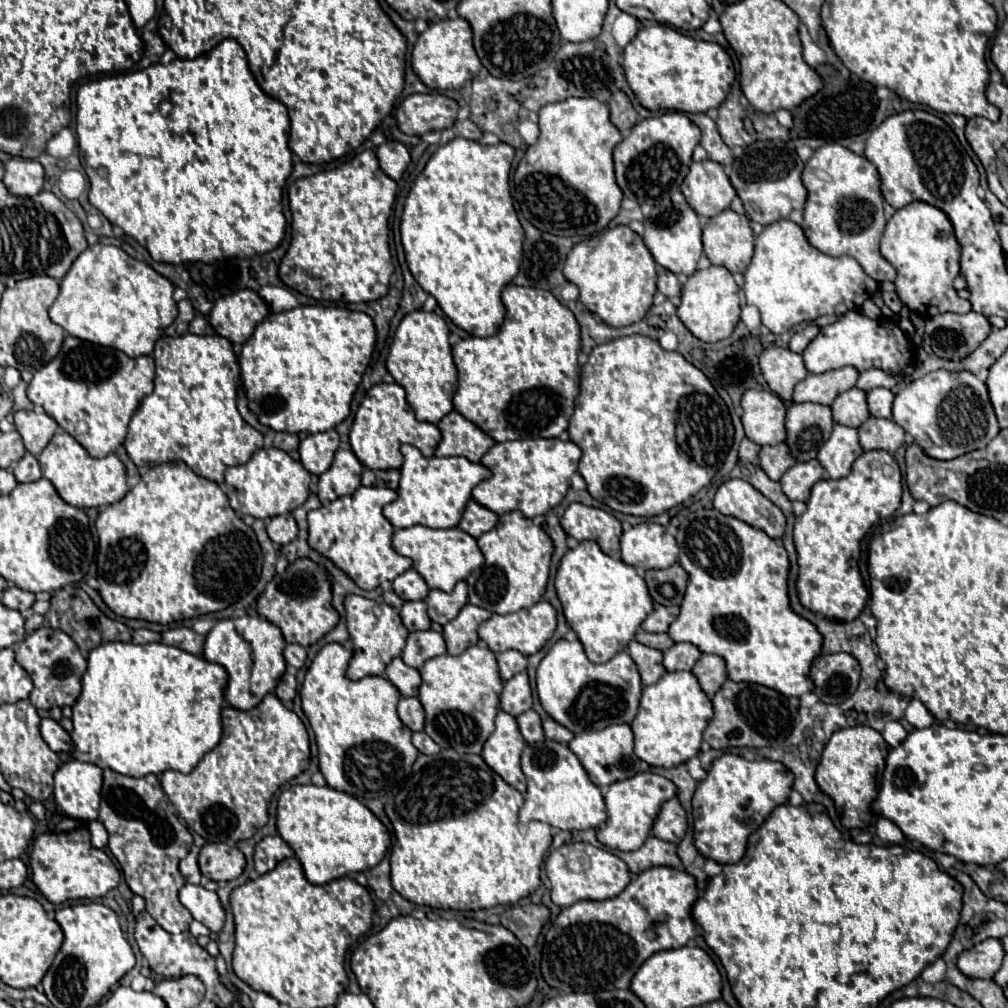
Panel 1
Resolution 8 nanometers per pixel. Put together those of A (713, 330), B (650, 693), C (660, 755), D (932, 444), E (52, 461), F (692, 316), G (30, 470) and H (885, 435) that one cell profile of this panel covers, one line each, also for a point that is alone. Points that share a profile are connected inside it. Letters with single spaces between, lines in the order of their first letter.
A F
B C
D
E
G
H

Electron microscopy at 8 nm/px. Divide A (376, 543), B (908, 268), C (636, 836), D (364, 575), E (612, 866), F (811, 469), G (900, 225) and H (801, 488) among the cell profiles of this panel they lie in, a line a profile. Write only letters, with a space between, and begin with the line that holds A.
A D
B G
C
E
F H

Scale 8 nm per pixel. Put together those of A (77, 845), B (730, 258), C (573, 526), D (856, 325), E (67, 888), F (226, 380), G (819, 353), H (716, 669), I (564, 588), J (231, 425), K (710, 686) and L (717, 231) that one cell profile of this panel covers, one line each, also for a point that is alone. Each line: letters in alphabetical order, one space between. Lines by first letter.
A E
B L
C
D G
F J
H K
I

